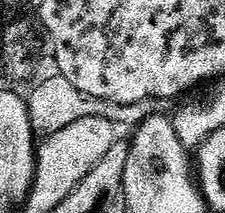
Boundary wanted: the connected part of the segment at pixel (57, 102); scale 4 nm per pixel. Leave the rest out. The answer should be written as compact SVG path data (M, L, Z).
M58 73L44 80L27 98L28 111L31 114L31 125L37 134L49 136L59 129L80 121L82 117L96 115L115 124L117 127L130 126L130 129L138 128L148 117L166 115L171 116L176 108L177 102L170 98L147 98L146 101L135 102L134 105L116 105L114 102L102 101L101 99L90 100L80 90L67 81Z

